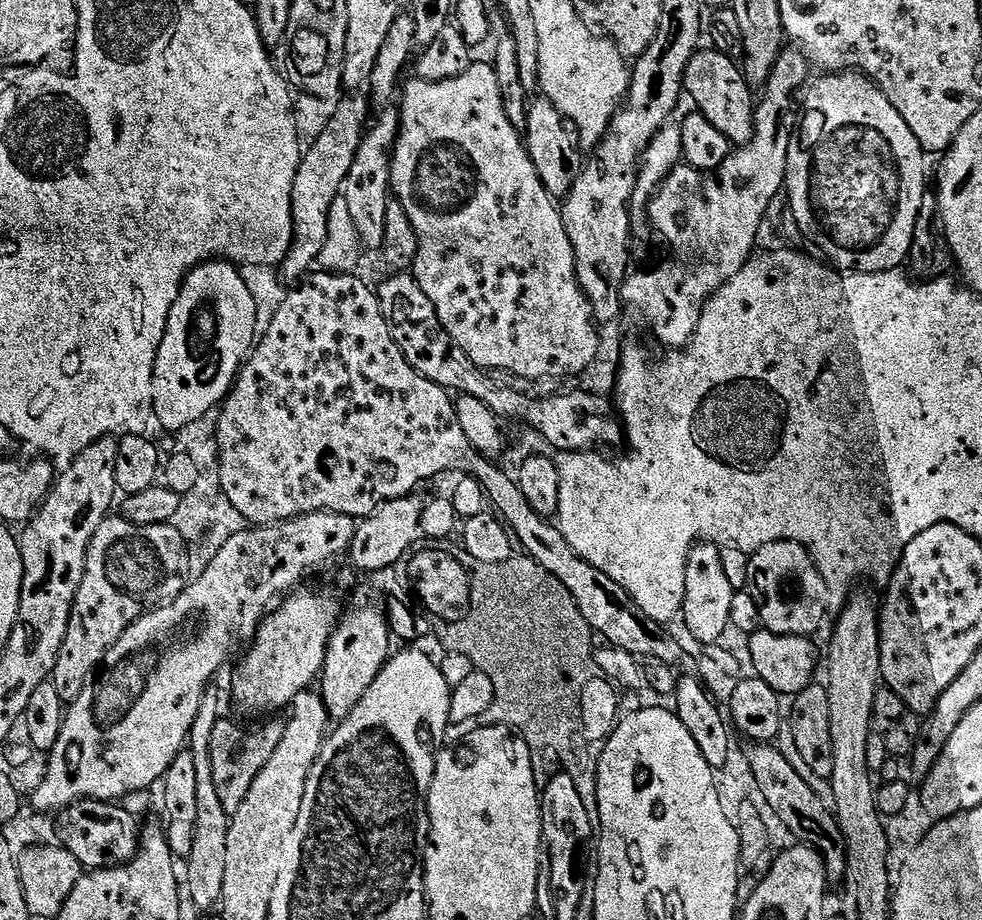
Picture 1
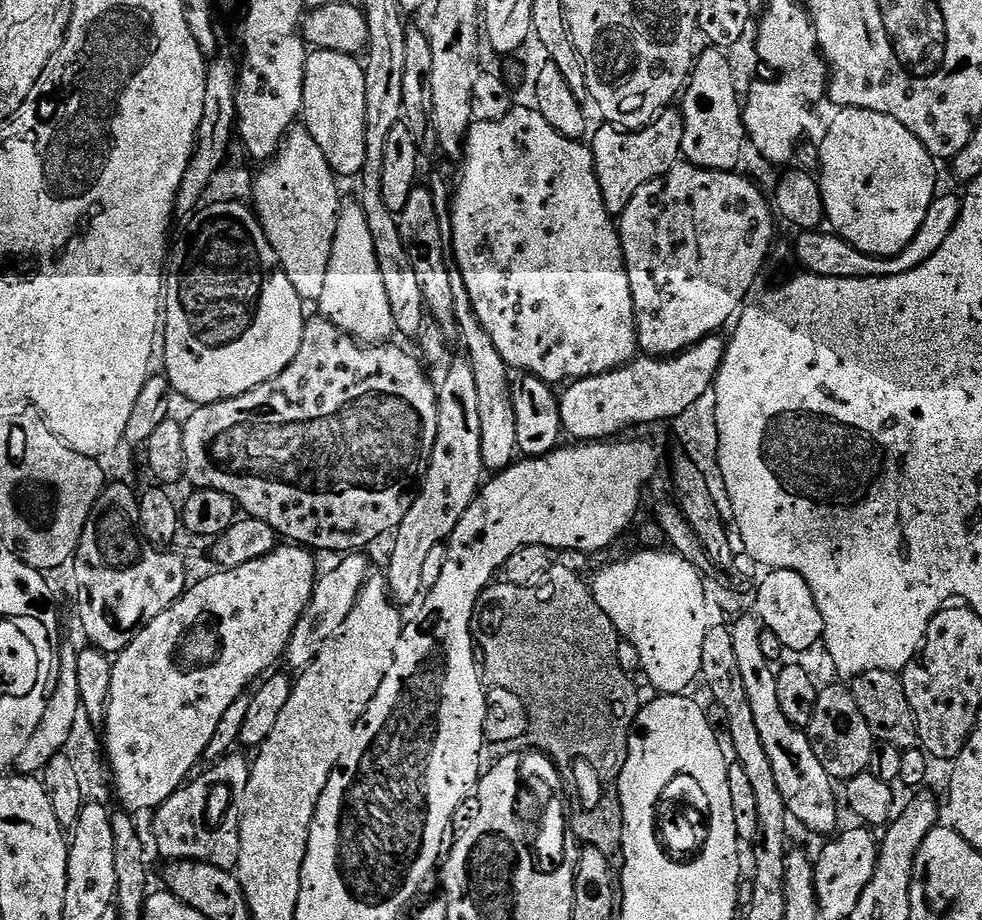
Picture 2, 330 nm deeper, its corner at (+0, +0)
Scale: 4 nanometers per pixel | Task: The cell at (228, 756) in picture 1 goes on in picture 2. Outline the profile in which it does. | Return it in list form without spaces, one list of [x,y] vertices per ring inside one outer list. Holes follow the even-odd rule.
[[[228,754],[217,759],[209,772],[200,777],[189,779],[173,796],[166,798],[155,809],[152,820],[152,840],[156,848],[165,856],[165,861],[197,860],[210,866],[225,870],[236,867],[238,858],[239,835],[231,834],[224,827],[228,824],[228,815],[234,812],[234,792],[232,784],[242,786],[248,780],[249,761],[237,754]]]

